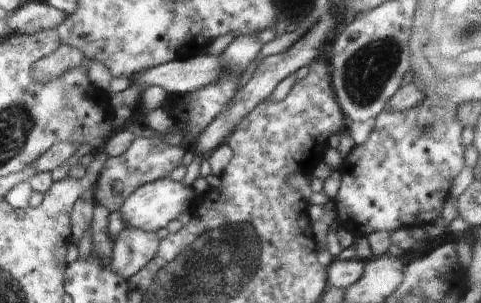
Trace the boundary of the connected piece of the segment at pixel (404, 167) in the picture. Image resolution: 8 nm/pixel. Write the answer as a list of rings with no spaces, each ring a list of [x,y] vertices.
[[[426,96],[408,111],[393,110],[386,105],[381,114],[371,121],[369,138],[362,145],[355,145],[338,169],[341,188],[335,198],[335,209],[336,221],[343,234],[357,239],[376,232],[425,227],[442,219],[453,181],[464,167],[464,127],[458,119],[459,107],[455,100],[443,96]]]

